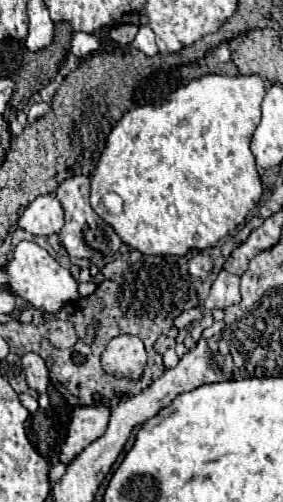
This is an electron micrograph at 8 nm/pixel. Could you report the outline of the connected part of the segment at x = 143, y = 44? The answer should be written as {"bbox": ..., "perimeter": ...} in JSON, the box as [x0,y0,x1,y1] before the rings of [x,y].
{"bbox":[132,26,158,56],"perimeter":[[[138,26],[138,34],[136,34],[132,46],[138,48],[140,52],[148,54],[148,56],[158,54],[158,48],[156,48],[156,42],[154,42],[154,32],[152,32],[150,26]]]}

